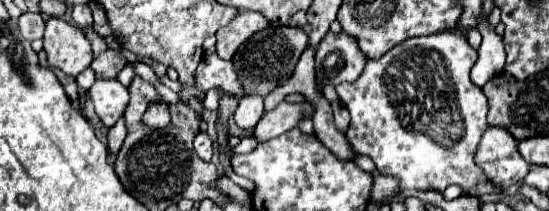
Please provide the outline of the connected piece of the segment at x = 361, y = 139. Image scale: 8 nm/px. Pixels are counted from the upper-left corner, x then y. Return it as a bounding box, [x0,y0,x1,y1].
[336,31,488,191]

